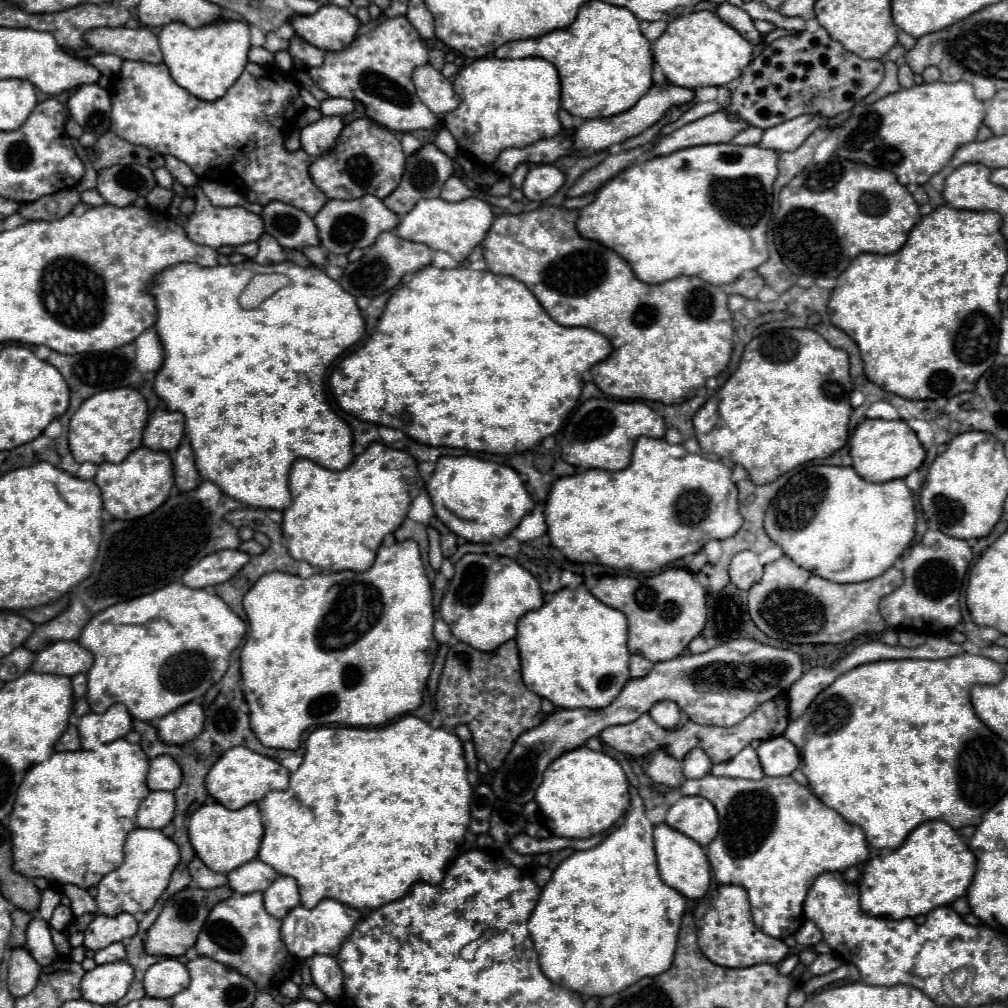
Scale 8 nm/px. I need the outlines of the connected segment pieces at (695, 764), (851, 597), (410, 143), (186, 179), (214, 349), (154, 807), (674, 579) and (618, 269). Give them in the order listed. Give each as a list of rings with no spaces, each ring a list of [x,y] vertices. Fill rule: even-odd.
[[[694,748],[686,758],[684,758],[684,766],[682,766],[682,772],[686,778],[702,778],[710,772],[712,768],[712,762],[708,760],[708,756],[700,750],[700,748]]]
[[[782,556],[766,564],[764,576],[748,592],[748,612],[754,624],[770,638],[790,644],[838,644],[850,642],[860,634],[878,634],[886,630],[886,622],[878,612],[882,596],[894,592],[904,582],[904,574],[896,568],[882,576],[858,582],[836,584],[806,572],[790,558]]]
[[[402,134],[400,136],[400,142],[402,142],[402,150],[404,150],[404,154],[406,156],[410,156],[410,152],[414,152],[414,148],[420,148],[422,144],[420,144],[420,140],[416,140],[412,134]]]
[[[166,156],[166,168],[168,168],[168,172],[182,184],[182,186],[186,186],[186,188],[190,188],[190,186],[196,185],[196,174],[184,164],[184,162],[180,162],[178,158],[174,158],[174,156]]]
[[[246,260],[246,262],[240,262],[240,264],[214,266],[214,268],[202,268],[198,264],[176,264],[176,266],[166,268],[164,272],[154,276],[152,286],[150,286],[150,294],[156,300],[156,324],[154,324],[154,328],[156,328],[156,334],[162,342],[162,348],[164,348],[164,364],[162,364],[160,372],[156,374],[154,392],[166,404],[168,410],[174,410],[174,412],[178,410],[186,416],[186,438],[188,438],[188,442],[194,450],[196,468],[198,468],[198,472],[204,480],[214,482],[226,496],[230,496],[234,500],[240,500],[246,506],[286,510],[292,504],[292,498],[290,498],[290,492],[288,492],[288,472],[290,472],[290,466],[296,458],[314,460],[316,464],[320,464],[328,470],[344,470],[352,462],[352,458],[354,458],[354,454],[352,454],[352,432],[350,432],[350,426],[336,412],[332,412],[332,408],[328,406],[328,402],[324,398],[324,374],[326,374],[326,368],[342,352],[346,352],[352,344],[356,344],[364,336],[364,318],[362,318],[360,308],[356,306],[356,298],[350,296],[322,268],[316,268],[316,266],[302,268],[302,266],[296,266],[294,262],[288,262],[288,260],[280,262],[280,264],[268,264],[268,266]],[[264,272],[286,274],[286,276],[290,276],[292,284],[278,290],[274,296],[270,296],[266,302],[262,302],[254,310],[240,308],[240,304],[238,304],[240,292],[246,288],[246,284],[252,280],[252,276],[264,274]]]
[[[150,792],[138,810],[138,828],[162,830],[172,822],[174,816],[174,794],[172,792]]]
[[[668,568],[656,576],[634,578],[634,576],[604,576],[590,590],[600,602],[612,606],[626,614],[628,618],[628,650],[632,654],[642,654],[650,662],[664,662],[680,656],[688,644],[706,626],[706,590],[696,580],[696,576],[684,568]]]
[[[554,206],[498,216],[482,242],[488,270],[526,284],[558,324],[592,328],[610,340],[614,352],[590,370],[596,386],[606,396],[618,400],[656,400],[662,404],[680,404],[694,398],[706,380],[718,376],[730,362],[734,328],[726,304],[728,294],[720,286],[702,282],[696,276],[678,276],[656,286],[644,284],[616,252],[602,244],[592,244],[592,240],[584,240],[576,232],[576,218],[576,210],[560,210]]]

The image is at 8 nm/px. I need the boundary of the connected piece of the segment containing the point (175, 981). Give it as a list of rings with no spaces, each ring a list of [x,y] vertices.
[[[164,958],[150,966],[144,974],[146,996],[152,998],[172,998],[188,986],[190,978],[186,966],[176,958]]]

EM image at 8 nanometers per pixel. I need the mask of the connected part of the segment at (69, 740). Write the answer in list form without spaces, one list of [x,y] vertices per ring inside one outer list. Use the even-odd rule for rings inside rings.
[[[68,726],[66,728],[66,732],[60,736],[60,740],[56,742],[56,746],[54,746],[58,752],[62,752],[62,750],[80,750],[80,738],[78,738],[78,730],[76,730],[76,726]]]

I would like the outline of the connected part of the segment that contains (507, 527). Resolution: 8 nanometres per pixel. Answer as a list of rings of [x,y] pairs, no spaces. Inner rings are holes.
[[[442,456],[426,484],[435,514],[456,534],[468,542],[490,542],[508,536],[534,508],[534,500],[524,488],[518,472],[510,466],[480,460],[474,456]]]

